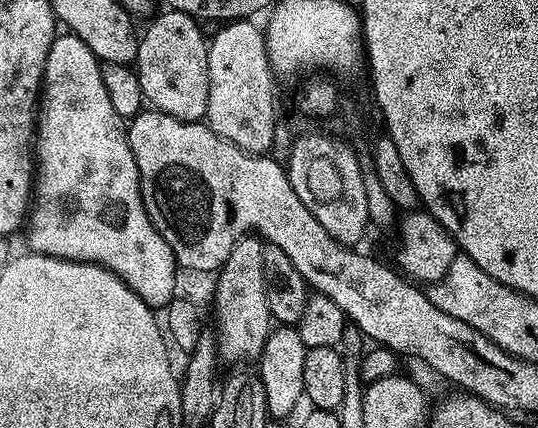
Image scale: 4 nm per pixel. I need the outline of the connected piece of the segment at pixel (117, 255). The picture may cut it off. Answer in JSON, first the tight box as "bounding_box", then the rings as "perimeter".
{"bounding_box":[27,31,179,307],"perimeter":[[[65,31],[53,38],[51,51],[47,51],[43,88],[39,94],[39,116],[35,121],[35,184],[27,214],[28,248],[48,257],[102,265],[123,279],[143,303],[164,307],[178,292],[179,266],[171,247],[159,235],[145,210],[127,125],[115,107],[111,107],[107,87],[103,87],[101,67],[102,62],[97,60],[91,47],[74,33]]]}

